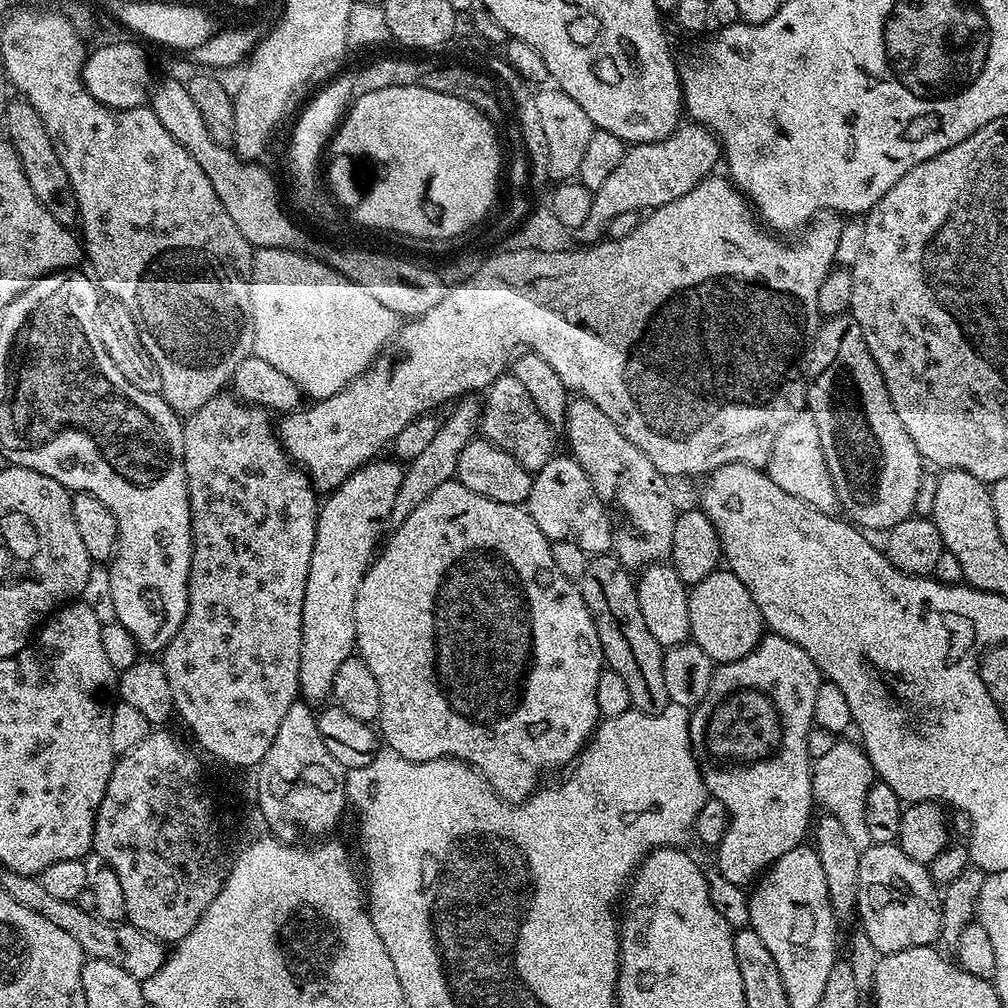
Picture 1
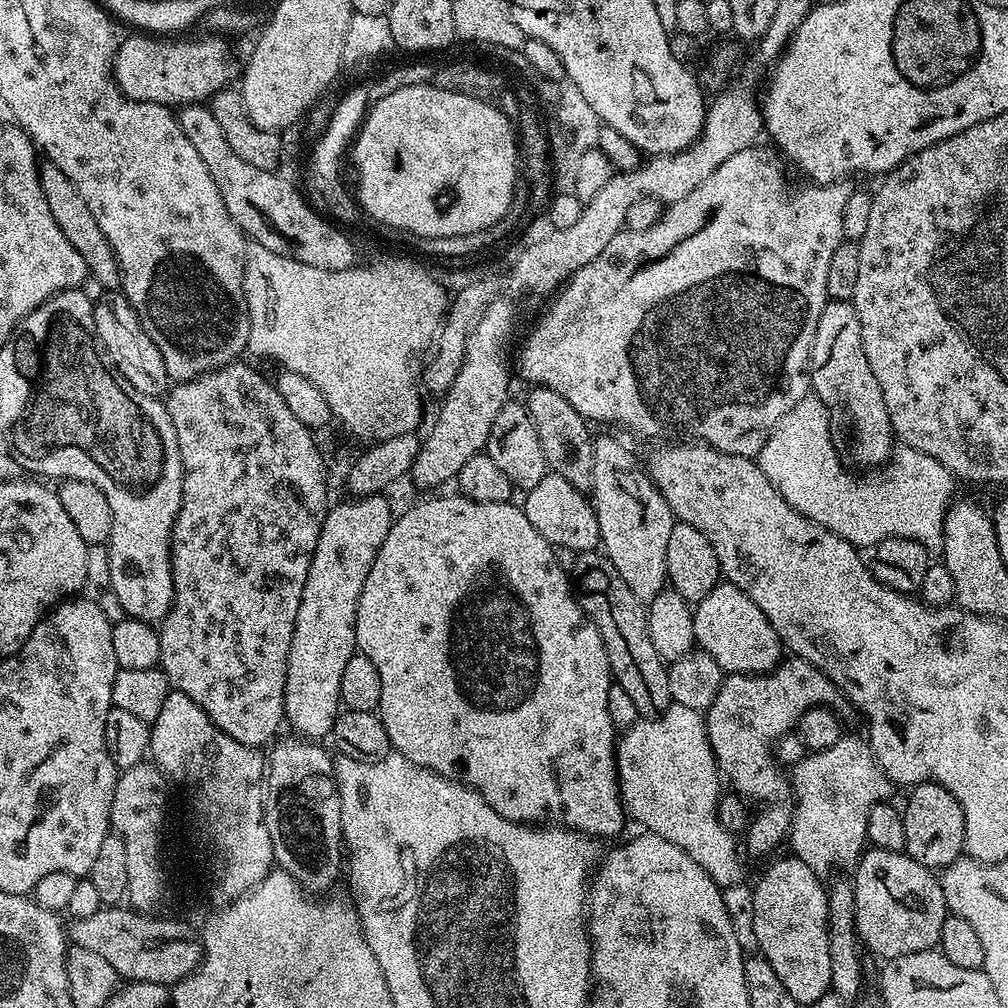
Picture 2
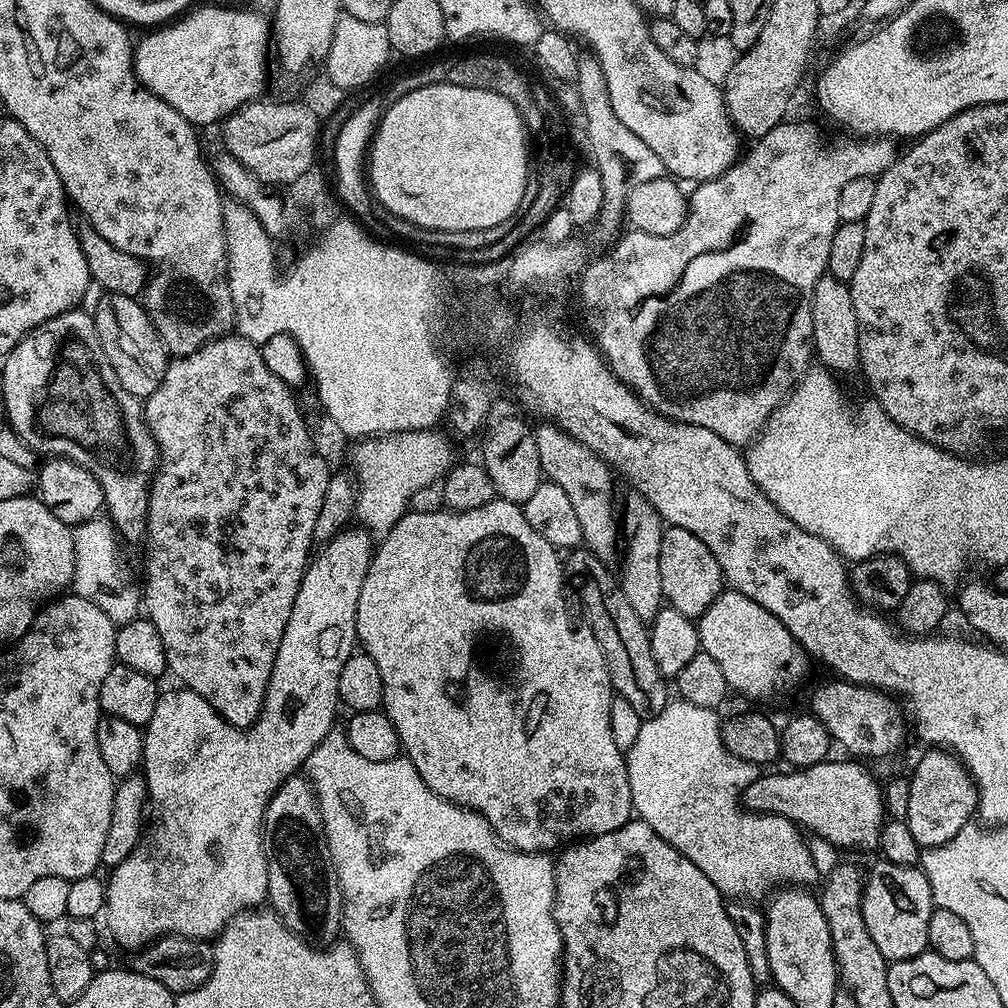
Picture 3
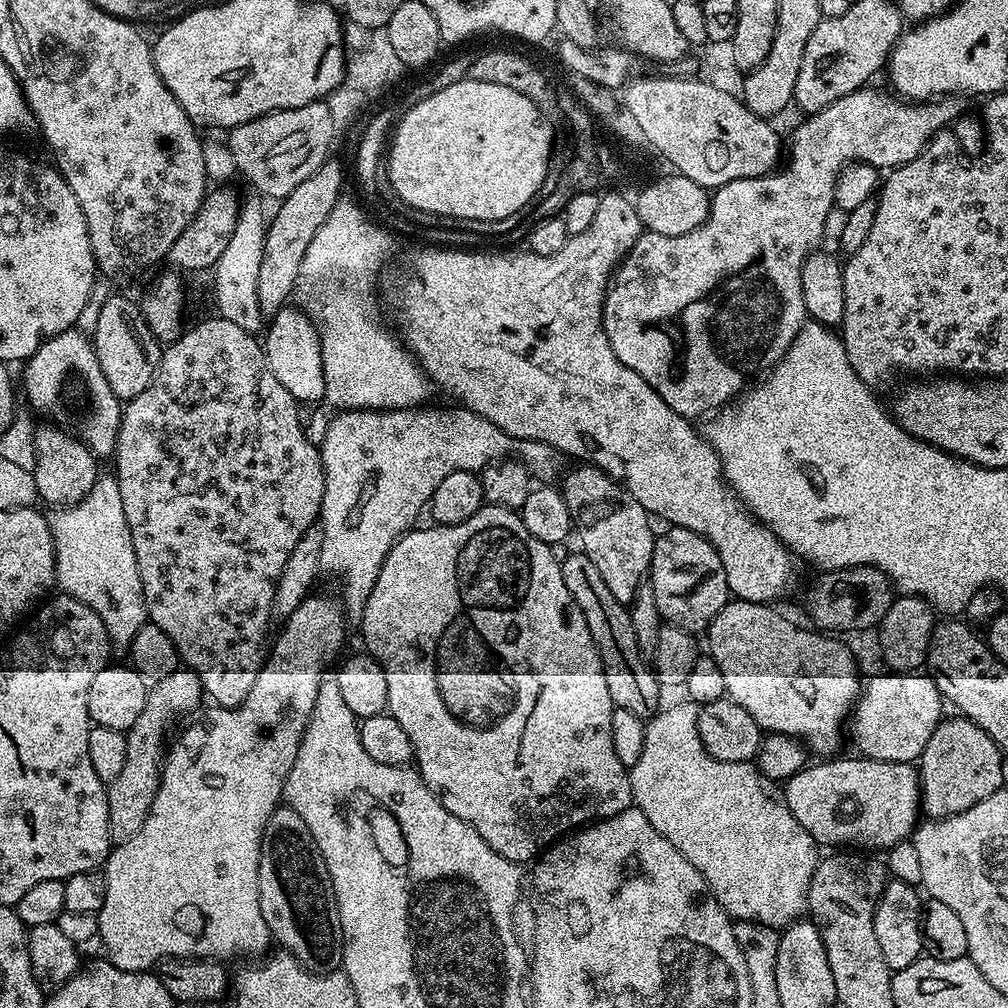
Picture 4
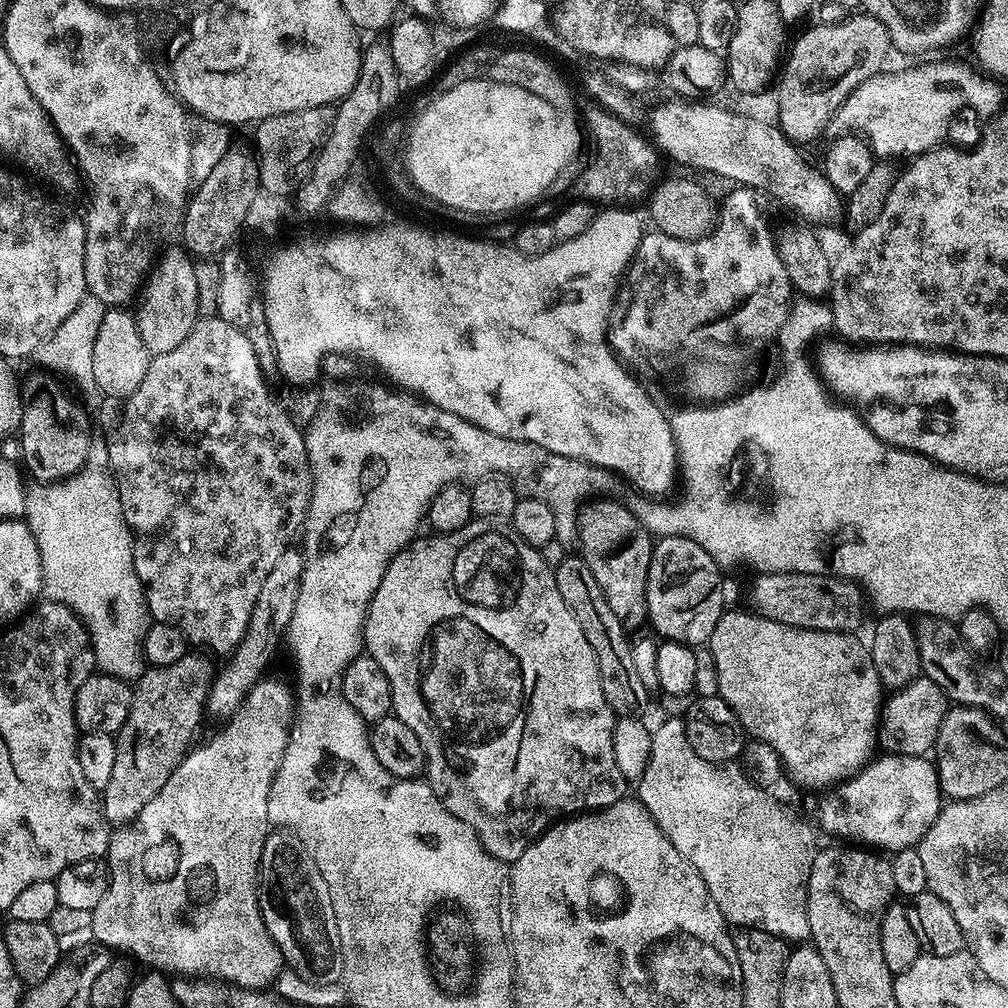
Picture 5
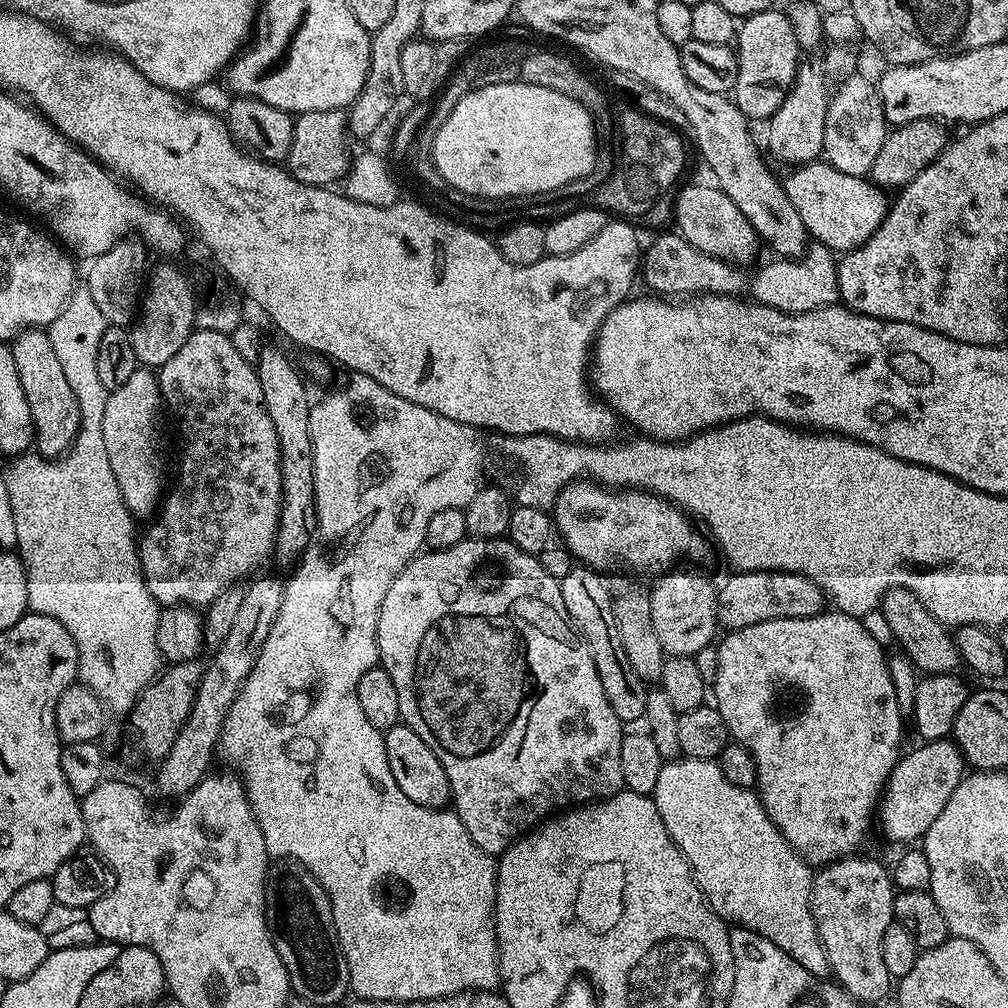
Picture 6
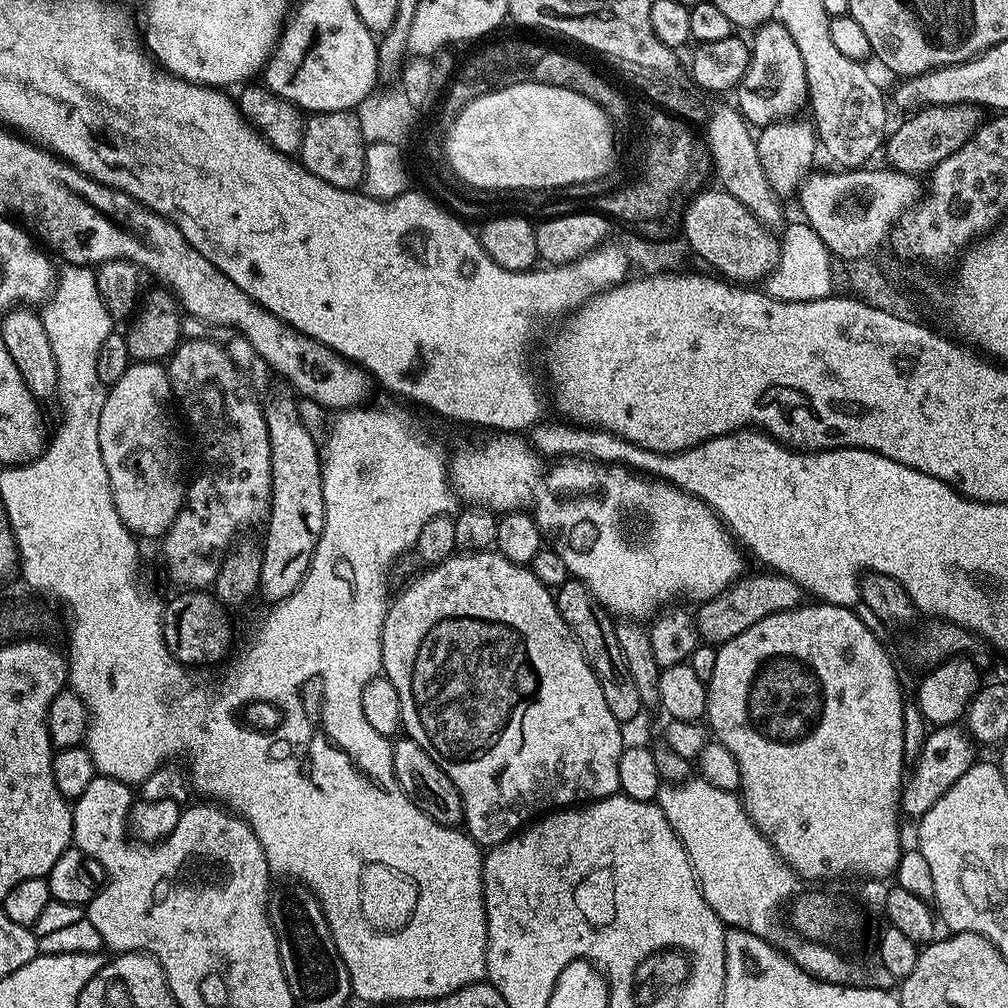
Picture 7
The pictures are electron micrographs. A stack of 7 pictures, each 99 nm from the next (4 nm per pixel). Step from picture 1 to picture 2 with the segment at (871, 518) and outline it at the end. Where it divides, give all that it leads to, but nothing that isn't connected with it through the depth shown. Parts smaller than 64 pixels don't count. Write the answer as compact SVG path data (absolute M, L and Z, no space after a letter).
M829 300L824 305L814 334L810 388L822 406L826 406L832 445L849 465L861 464L868 470L883 465L891 457L894 433L890 414L886 414L878 378L874 378L874 370L870 370L870 362L866 362L866 350L862 350L862 326L851 300Z

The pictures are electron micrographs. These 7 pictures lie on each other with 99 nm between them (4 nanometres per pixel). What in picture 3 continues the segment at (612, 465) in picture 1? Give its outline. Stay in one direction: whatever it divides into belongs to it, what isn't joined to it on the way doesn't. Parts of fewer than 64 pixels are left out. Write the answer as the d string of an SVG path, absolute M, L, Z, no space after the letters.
M631 495L625 498L624 504L622 500L622 511L618 516L622 533L622 559L619 561L621 564L620 572L618 568L618 579L622 594L626 594L626 602L630 602L634 614L638 614L640 620L651 622L666 604L662 594L662 574L658 563L665 525L645 496Z

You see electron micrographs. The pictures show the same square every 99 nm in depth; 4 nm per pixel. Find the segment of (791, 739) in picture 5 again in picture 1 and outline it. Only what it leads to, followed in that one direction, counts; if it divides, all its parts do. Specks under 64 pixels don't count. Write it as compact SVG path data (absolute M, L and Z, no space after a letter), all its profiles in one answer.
M717 570L711 572L702 582L691 585L688 593L688 613L690 614L690 637L691 643L702 646L706 654L717 665L729 664L738 658L746 658L750 650L754 650L760 645L762 637L766 632L766 625L754 598L750 598L750 590L738 582L738 578L733 572L727 570Z

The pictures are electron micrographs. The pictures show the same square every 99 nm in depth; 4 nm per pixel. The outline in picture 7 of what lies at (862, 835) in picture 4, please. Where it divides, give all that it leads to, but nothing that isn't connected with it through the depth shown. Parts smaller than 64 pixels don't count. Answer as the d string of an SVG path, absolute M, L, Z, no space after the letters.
M961 723L937 725L931 729L923 747L922 754L915 761L914 774L909 777L901 795L903 811L908 815L921 816L934 804L972 766L977 763L977 743L973 735L962 728Z

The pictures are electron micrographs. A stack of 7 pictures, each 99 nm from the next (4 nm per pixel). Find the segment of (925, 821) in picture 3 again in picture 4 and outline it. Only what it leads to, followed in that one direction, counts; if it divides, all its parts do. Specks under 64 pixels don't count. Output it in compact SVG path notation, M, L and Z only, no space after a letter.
M952 714L941 719L940 724L930 734L930 742L926 742L926 750L922 750L918 761L920 778L920 803L925 817L940 820L943 816L962 814L962 810L970 810L974 802L982 802L982 798L990 798L990 794L1001 791L1004 784L1004 764L1006 757L1000 752L999 746L966 716Z

